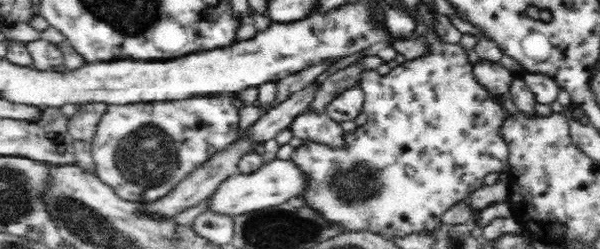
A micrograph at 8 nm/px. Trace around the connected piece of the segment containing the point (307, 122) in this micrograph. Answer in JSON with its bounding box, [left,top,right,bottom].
[288,106,344,147]

